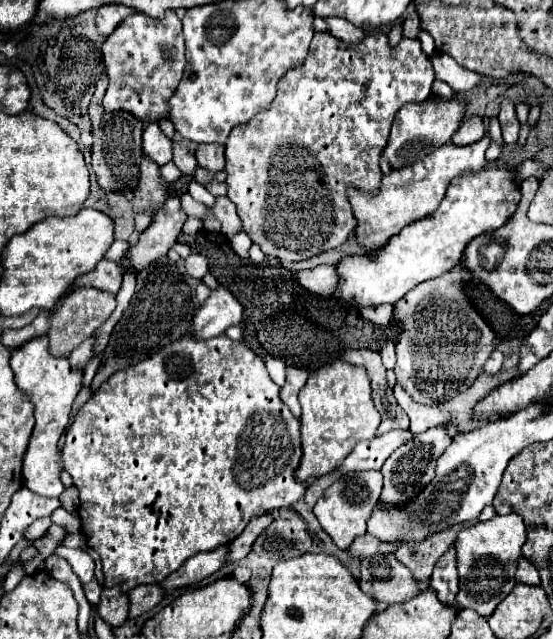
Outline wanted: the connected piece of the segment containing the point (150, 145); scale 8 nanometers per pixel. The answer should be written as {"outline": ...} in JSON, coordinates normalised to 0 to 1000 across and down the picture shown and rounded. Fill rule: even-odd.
{"outline":[[[282,192],[264,196],[260,202],[260,243],[271,243],[275,252],[282,258],[300,258],[304,252],[311,252],[311,221],[289,205],[289,199]]]}

